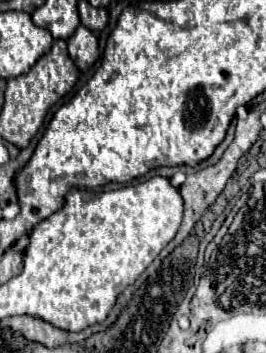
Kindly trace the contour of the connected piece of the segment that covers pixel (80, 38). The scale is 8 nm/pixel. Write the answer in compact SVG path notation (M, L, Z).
M79 26L75 30L75 34L67 40L69 44L69 56L71 60L81 68L87 70L95 64L95 60L99 58L99 42L93 36L91 30L87 30L85 26Z

